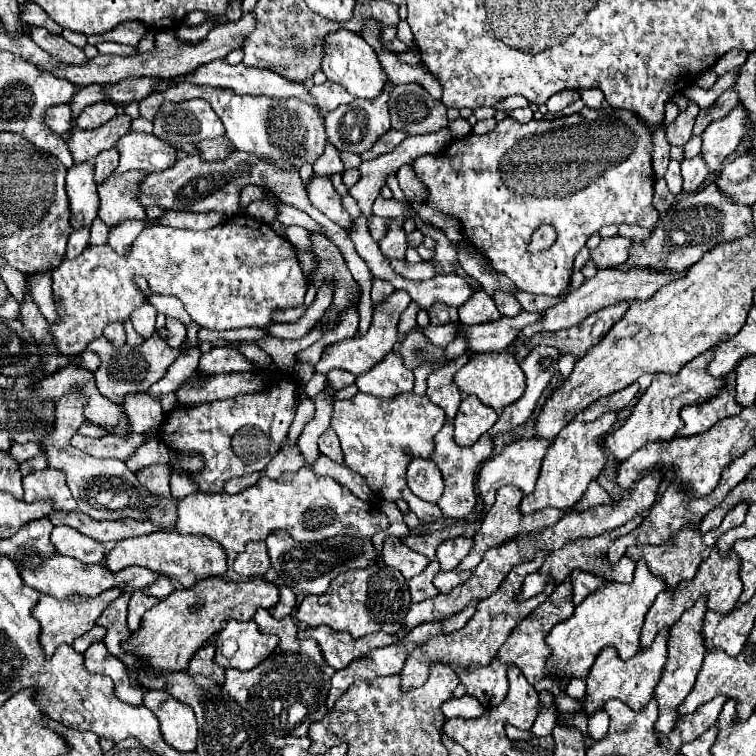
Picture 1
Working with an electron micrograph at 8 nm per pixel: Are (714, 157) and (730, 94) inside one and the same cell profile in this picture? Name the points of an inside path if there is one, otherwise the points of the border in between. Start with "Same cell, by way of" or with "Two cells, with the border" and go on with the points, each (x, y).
Two cells, with the border (701, 136), (710, 123), (727, 117), (728, 113), (739, 104)

